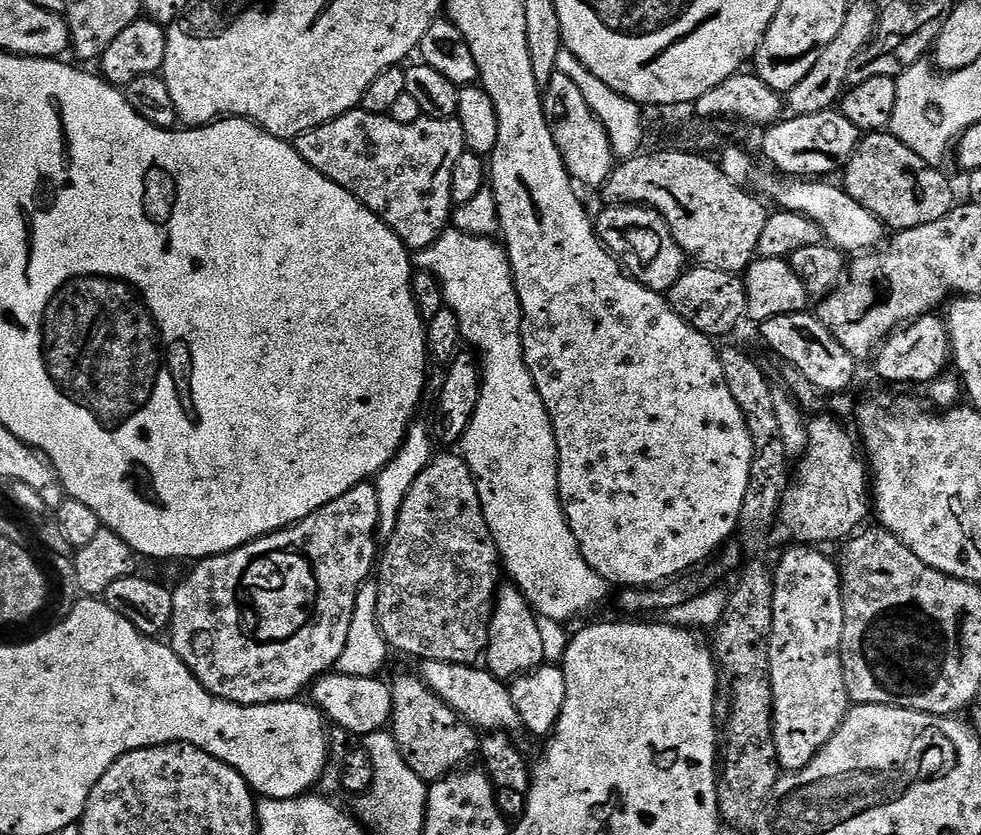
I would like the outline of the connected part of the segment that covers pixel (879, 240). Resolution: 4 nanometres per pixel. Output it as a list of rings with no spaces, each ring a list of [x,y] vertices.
[[[775,173],[772,174],[761,176],[759,188],[777,203],[776,206],[779,209],[802,213],[818,222],[825,234],[825,239],[833,247],[850,254],[858,254],[875,249],[885,243],[885,225],[881,224],[880,220],[870,214],[856,199],[850,198],[839,185],[828,184],[826,182],[829,181],[826,180],[785,178]]]

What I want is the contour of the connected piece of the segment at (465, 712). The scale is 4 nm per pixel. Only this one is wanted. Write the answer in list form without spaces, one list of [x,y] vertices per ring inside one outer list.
[[[425,660],[422,679],[436,691],[463,720],[477,730],[513,730],[521,727],[520,715],[514,708],[509,685],[492,675],[484,666],[447,664],[437,660]]]

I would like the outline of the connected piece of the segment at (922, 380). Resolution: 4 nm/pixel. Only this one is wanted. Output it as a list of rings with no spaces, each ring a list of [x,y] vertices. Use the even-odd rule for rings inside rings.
[[[939,315],[920,316],[911,324],[897,328],[883,344],[880,345],[875,357],[876,372],[884,380],[894,380],[900,384],[931,385],[941,379],[944,372],[953,363],[952,337],[948,334],[947,323],[939,320]]]

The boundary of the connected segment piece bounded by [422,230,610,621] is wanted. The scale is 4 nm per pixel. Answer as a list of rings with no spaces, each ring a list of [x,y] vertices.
[[[446,230],[432,245],[423,249],[422,256],[423,267],[440,281],[445,305],[458,318],[461,337],[469,349],[478,353],[478,410],[474,410],[474,418],[464,435],[462,455],[476,480],[486,526],[490,526],[490,534],[507,575],[509,572],[513,576],[509,577],[528,599],[537,617],[545,621],[572,620],[587,608],[602,603],[608,596],[610,585],[586,562],[564,516],[564,507],[560,505],[558,446],[548,408],[542,402],[542,394],[538,394],[538,386],[526,366],[524,312],[520,308],[520,295],[512,276],[512,263],[508,261],[503,243],[457,230]]]

